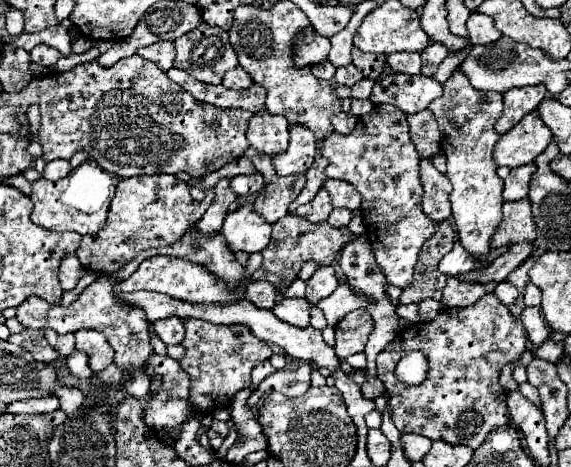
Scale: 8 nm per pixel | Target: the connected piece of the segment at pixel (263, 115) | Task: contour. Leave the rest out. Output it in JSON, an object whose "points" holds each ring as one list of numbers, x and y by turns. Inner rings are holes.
{"points":[[265,110,257,112,249,120,247,140,259,152,275,156,277,152,283,152,289,144,289,122,285,116,279,114,269,114]]}

